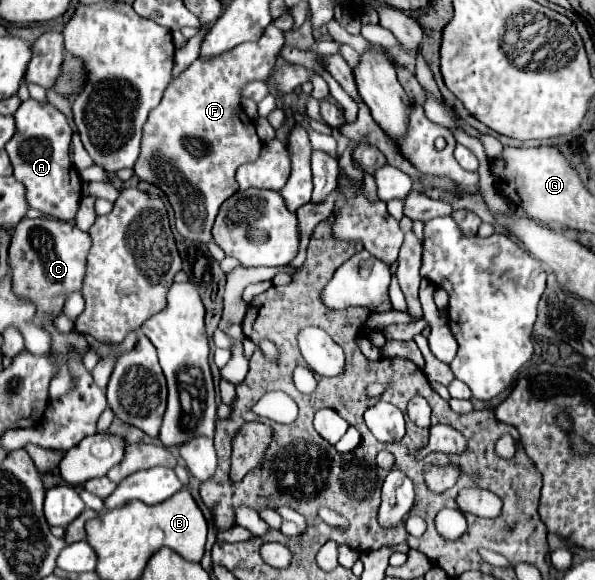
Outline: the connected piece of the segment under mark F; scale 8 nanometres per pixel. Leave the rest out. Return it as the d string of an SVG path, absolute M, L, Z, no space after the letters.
M275 24L265 28L265 34L257 42L239 44L237 48L227 50L225 54L213 58L197 58L187 70L183 70L171 84L167 86L163 100L159 106L149 114L149 122L143 126L143 140L141 140L141 154L135 162L135 176L145 180L157 188L161 188L175 210L175 226L183 238L209 242L211 228L219 206L237 192L239 184L235 180L235 170L241 164L255 162L261 150L261 140L255 132L253 122L239 106L241 102L241 88L251 80L267 80L273 72L275 56L285 44L285 34Z

